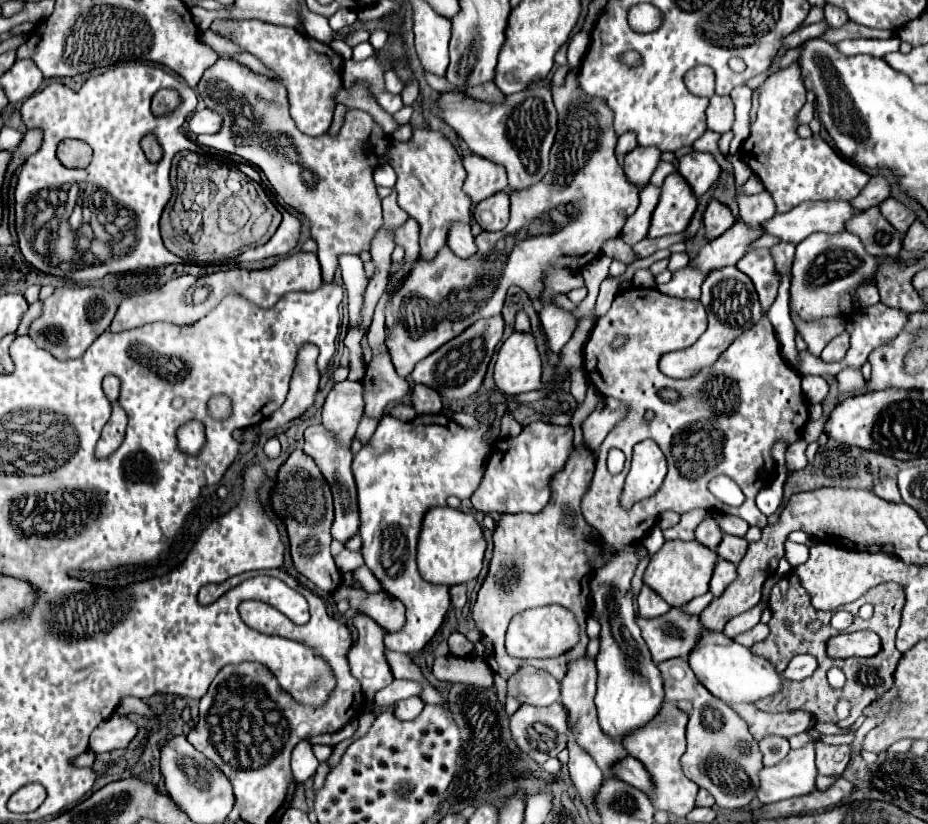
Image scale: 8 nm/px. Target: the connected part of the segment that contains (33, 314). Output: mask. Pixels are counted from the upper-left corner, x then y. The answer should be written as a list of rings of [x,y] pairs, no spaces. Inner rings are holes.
[[[39,300],[32,305],[29,306],[27,312],[23,314],[23,320],[21,320],[21,324],[19,324],[19,328],[17,328],[17,336],[27,336],[27,328],[29,328],[29,324],[33,322],[33,320],[37,320],[42,313],[42,302]]]

